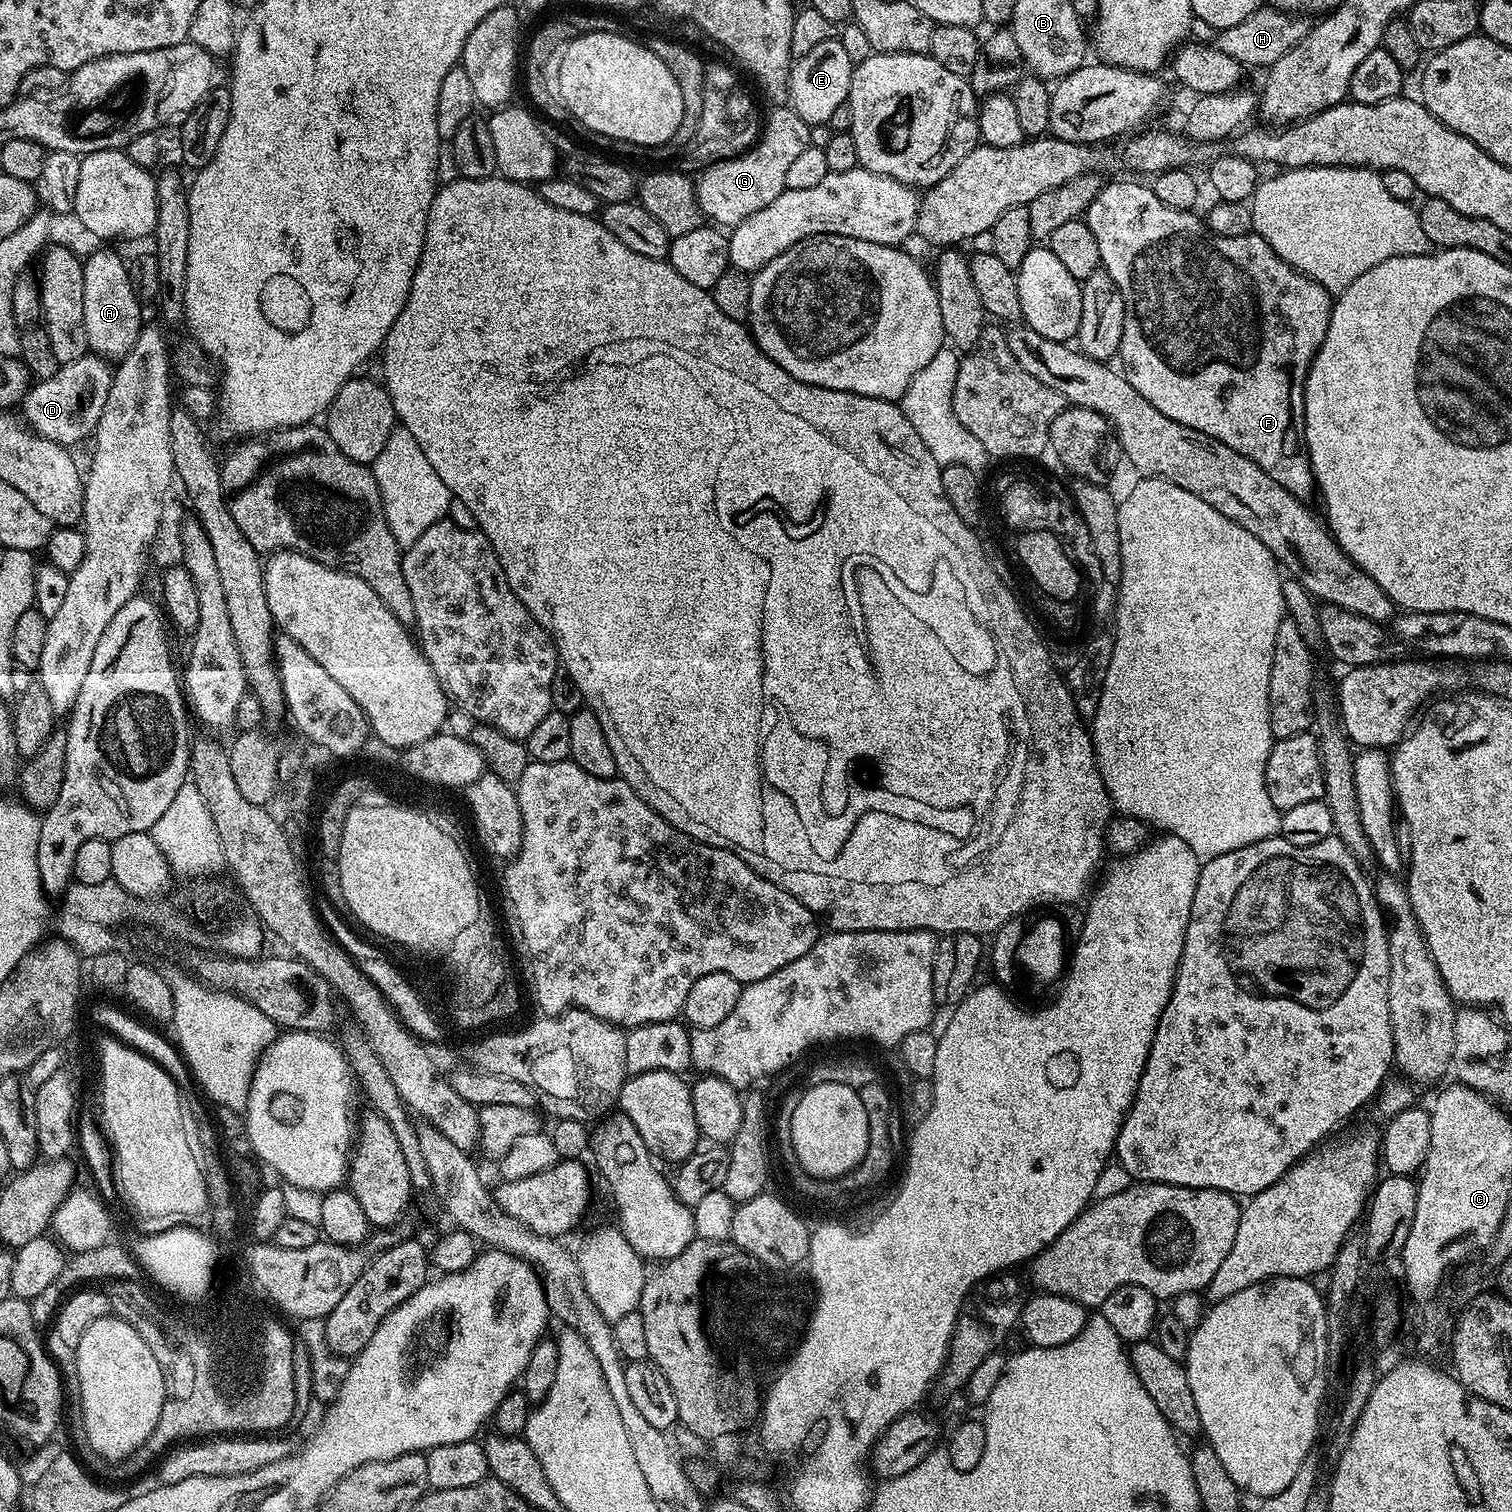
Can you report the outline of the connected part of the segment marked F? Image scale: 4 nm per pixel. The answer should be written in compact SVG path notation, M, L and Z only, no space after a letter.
M1120 180L1117 184L1105 183L1100 193L1090 202L1086 219L1090 230L1094 230L1094 238L1098 241L1098 254L1103 271L1110 274L1110 278L1118 286L1124 303L1124 329L1122 330L1122 342L1118 353L1119 367L1124 377L1166 418L1174 422L1182 422L1182 426L1190 426L1195 432L1206 434L1226 446L1230 450L1238 450L1250 462L1254 462L1278 486L1290 490L1290 494L1301 498L1313 495L1314 481L1312 479L1312 467L1308 461L1308 454L1304 446L1304 383L1308 368L1312 359L1322 346L1326 338L1326 330L1330 326L1330 314L1334 303L1333 297L1318 282L1310 277L1302 275L1295 268L1278 258L1272 247L1262 237L1249 234L1242 237L1222 237L1211 231L1205 221L1195 211L1174 210L1166 206L1166 202L1158 199L1158 194L1147 183L1135 184L1132 180Z

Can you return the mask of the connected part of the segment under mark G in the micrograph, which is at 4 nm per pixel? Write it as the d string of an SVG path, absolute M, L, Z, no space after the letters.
M776 106L762 124L762 131L747 152L707 165L695 181L701 217L716 226L735 226L762 206L770 206L786 188L788 167L813 143L813 129L790 106Z

